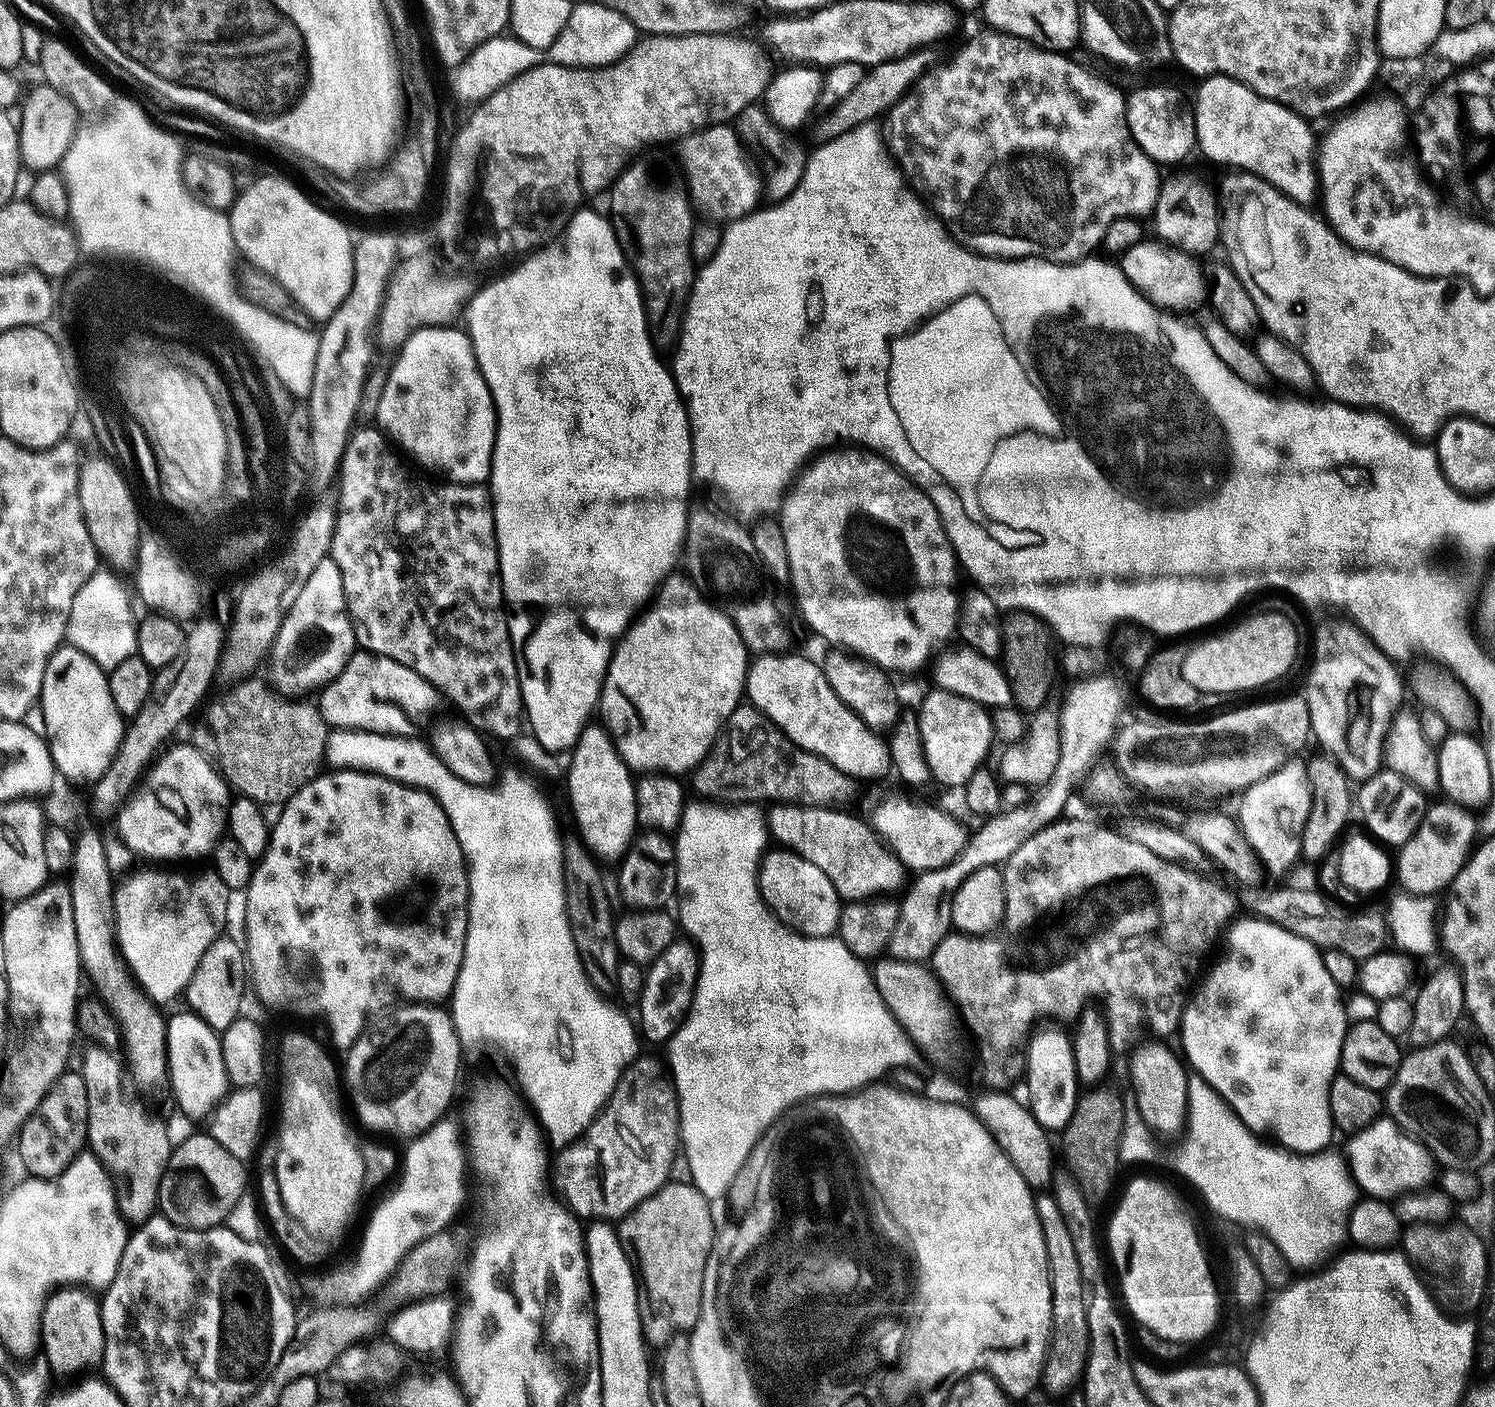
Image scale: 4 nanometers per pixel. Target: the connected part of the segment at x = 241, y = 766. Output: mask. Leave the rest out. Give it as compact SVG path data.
M245 678L233 683L225 696L220 696L208 708L208 728L212 731L212 744L216 747L215 763L225 780L241 797L255 800L261 806L283 805L308 781L321 771L324 750L330 725L324 721L315 703L306 703L300 698L279 695L263 679Z

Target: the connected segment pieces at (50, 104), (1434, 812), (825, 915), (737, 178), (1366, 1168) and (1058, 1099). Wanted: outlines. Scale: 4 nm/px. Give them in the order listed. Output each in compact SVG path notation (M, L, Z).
M40 82L28 94L26 92L23 100L22 112L18 115L21 163L34 172L49 171L61 163L76 134L80 124L79 108L68 96L47 82Z
M1429 803L1425 807L1418 830L1414 830L1405 844L1399 845L1400 857L1394 860L1395 875L1400 875L1399 887L1413 896L1432 896L1440 891L1443 893L1460 873L1474 848L1472 835L1476 836L1478 832L1477 817L1458 804L1443 803Z
M765 851L758 869L760 896L768 903L768 909L788 928L804 936L836 936L840 927L842 898L834 890L834 882L797 852Z
M725 122L700 129L683 137L678 147L678 164L684 174L689 199L699 217L712 222L731 222L757 207L756 199L762 196L762 180L752 173L750 165L744 164L744 146L733 125Z
M1378 1118L1351 1137L1346 1151L1356 1187L1365 1197L1391 1201L1410 1192L1427 1189L1432 1180L1431 1152L1414 1136L1401 1130L1391 1118Z
M1058 1030L1037 1031L1026 1046L1024 1083L1028 1088L1028 1105L1034 1114L1035 1120L1047 1132L1060 1132L1068 1124L1077 1106L1080 1094L1080 1083L1074 1066L1072 1043L1069 1035Z

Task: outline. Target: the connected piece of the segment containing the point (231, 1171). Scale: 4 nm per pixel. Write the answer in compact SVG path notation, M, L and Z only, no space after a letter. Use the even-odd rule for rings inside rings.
M212 1135L188 1136L172 1149L172 1157L160 1183L159 1211L184 1228L214 1228L223 1225L230 1210L246 1194L245 1161L234 1158Z

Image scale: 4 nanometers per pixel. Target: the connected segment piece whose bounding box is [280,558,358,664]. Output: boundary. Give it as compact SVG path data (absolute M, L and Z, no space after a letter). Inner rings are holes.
M327 558L318 562L313 573L299 585L300 593L291 600L283 613L280 623L280 631L283 637L305 635L311 633L311 628L317 628L317 633L324 636L330 634L331 640L336 640L336 664L340 660L348 660L358 648L358 632L354 627L354 621L348 614L348 603L344 597L342 586L342 574L332 559Z

